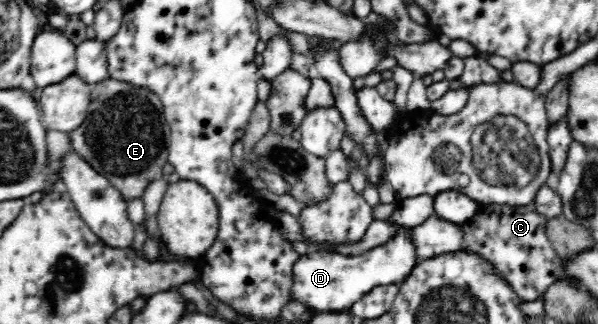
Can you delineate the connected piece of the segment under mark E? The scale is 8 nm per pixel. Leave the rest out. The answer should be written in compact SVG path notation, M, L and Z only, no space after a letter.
M114 78L92 88L84 122L69 132L71 150L106 177L126 201L141 197L149 183L163 177L162 166L167 162L171 131L163 103L150 89Z

